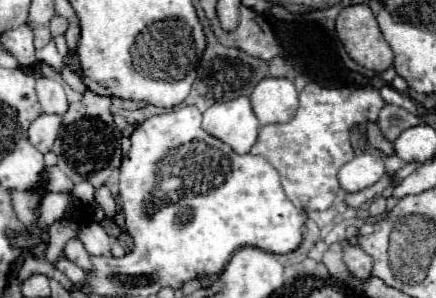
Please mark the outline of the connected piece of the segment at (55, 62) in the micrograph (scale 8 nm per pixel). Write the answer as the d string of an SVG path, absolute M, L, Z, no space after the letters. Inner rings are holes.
M51 40L45 48L35 50L35 58L37 58L41 64L47 64L49 68L53 68L57 74L61 74L61 72L63 72L65 62L63 62L63 56L57 52L57 48L55 48L55 42L53 42L53 40Z

